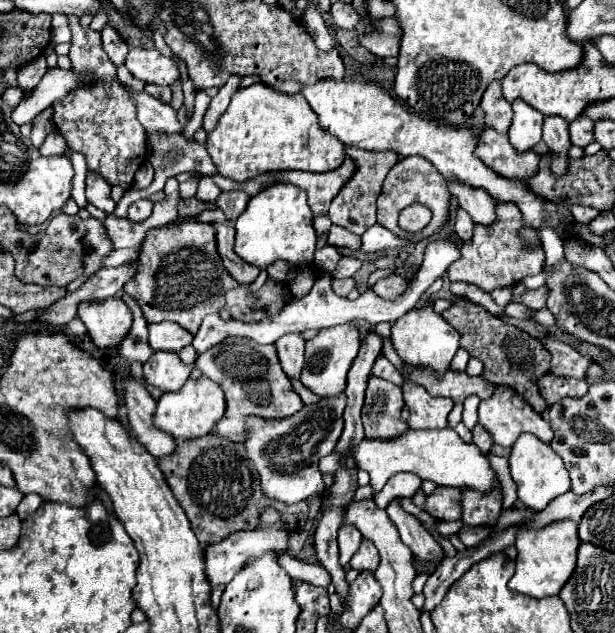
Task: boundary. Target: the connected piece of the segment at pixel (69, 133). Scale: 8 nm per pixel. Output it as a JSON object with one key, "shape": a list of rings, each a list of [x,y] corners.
{"shape":[[[67,16],[71,28],[71,52],[69,58],[73,64],[89,64],[89,68],[99,74],[99,82],[91,88],[77,88],[63,102],[53,102],[53,122],[57,130],[65,136],[69,146],[79,146],[81,154],[87,160],[89,172],[97,172],[111,186],[121,186],[127,190],[133,182],[133,174],[141,162],[147,158],[147,134],[137,120],[135,106],[125,94],[125,90],[115,82],[115,66],[105,56],[101,46],[101,34],[83,28],[77,16]]]}

